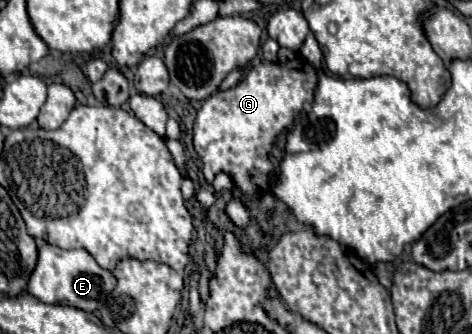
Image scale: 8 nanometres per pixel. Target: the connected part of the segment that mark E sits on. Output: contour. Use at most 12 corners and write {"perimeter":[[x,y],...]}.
{"perimeter":[[38,250],[28,292],[96,312],[116,286],[86,250]]}

